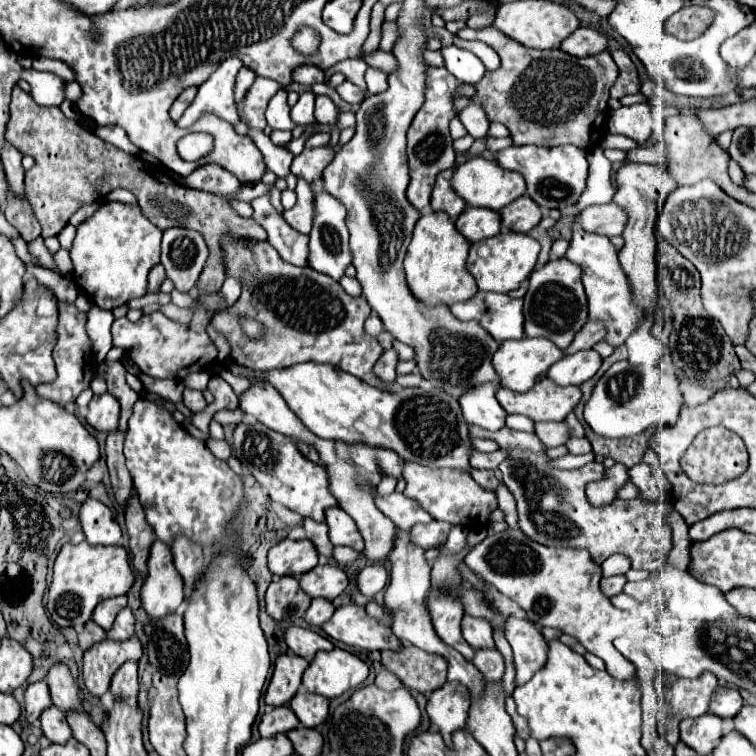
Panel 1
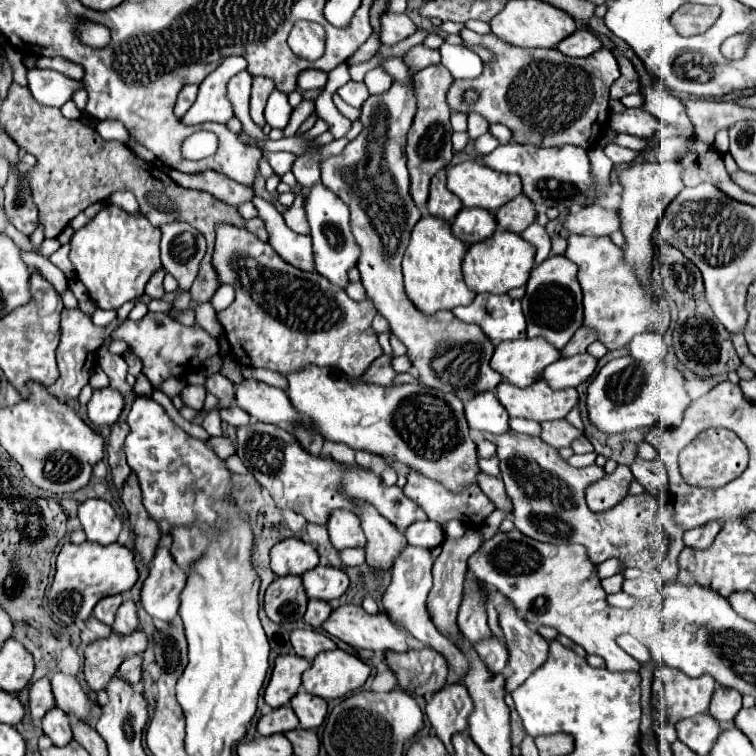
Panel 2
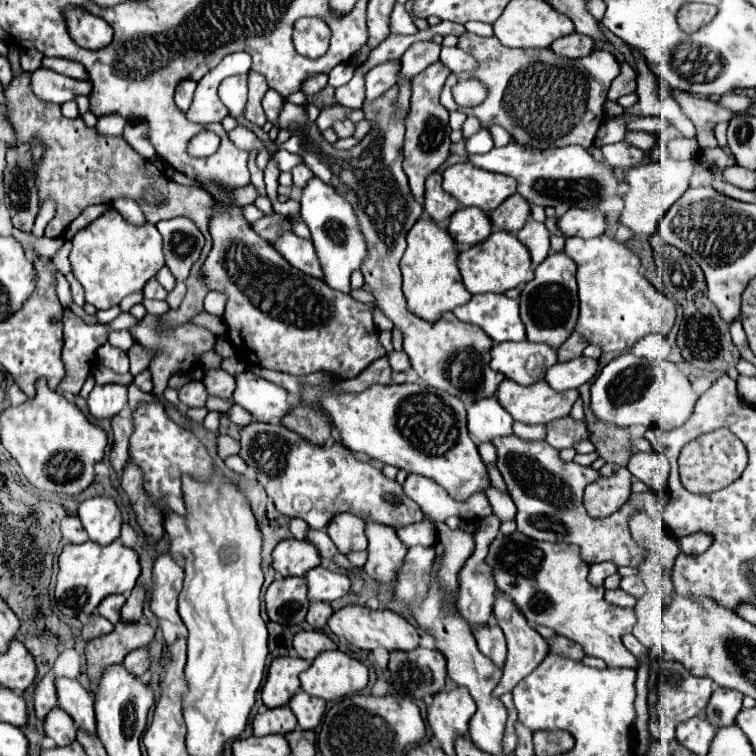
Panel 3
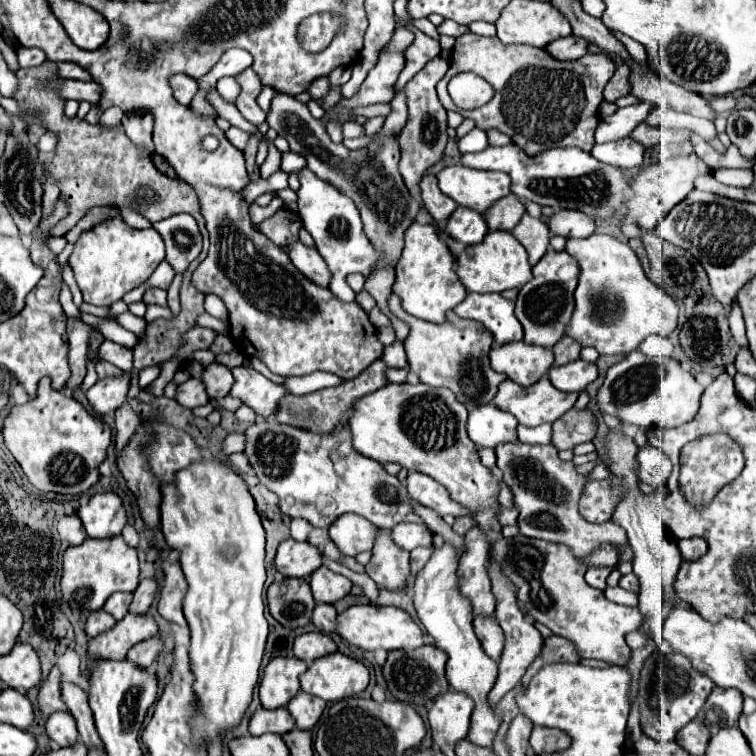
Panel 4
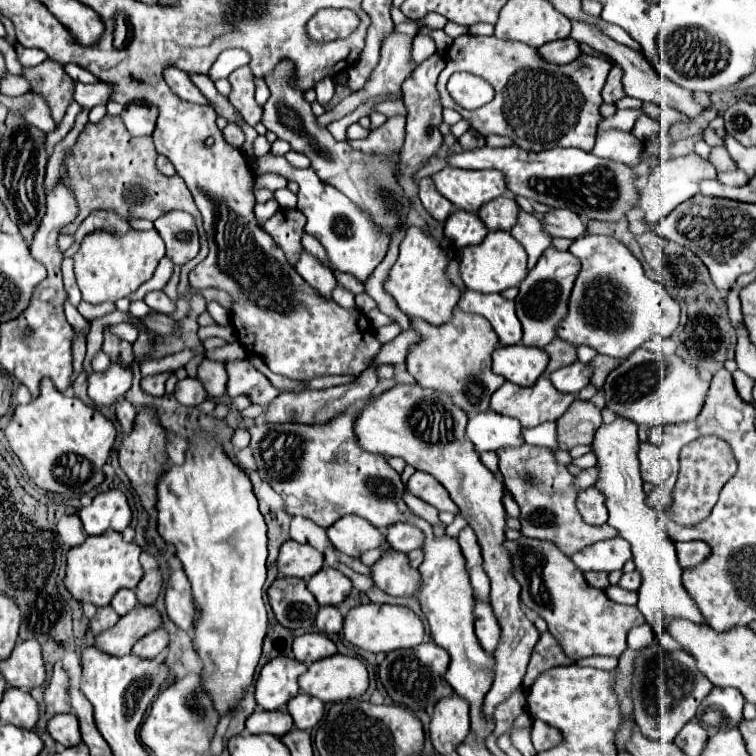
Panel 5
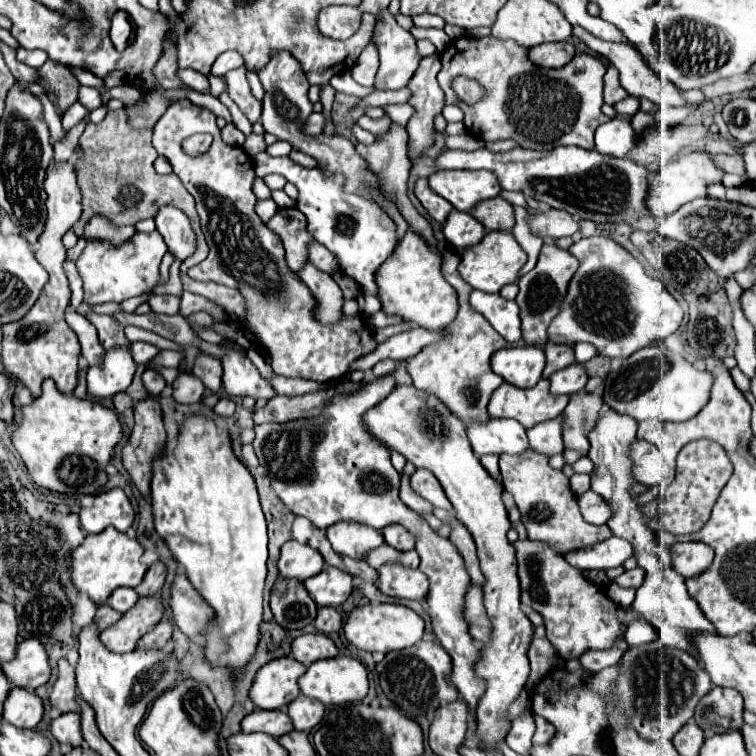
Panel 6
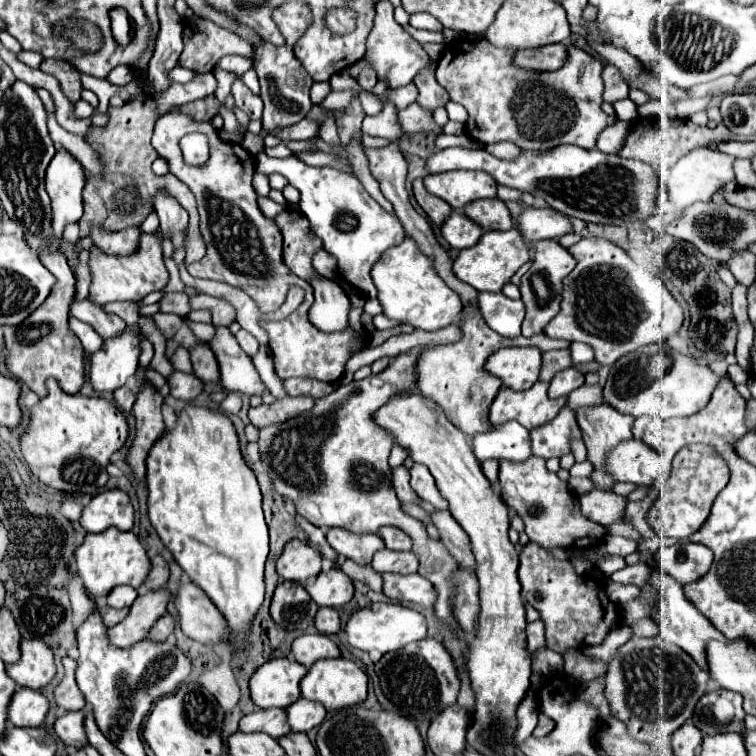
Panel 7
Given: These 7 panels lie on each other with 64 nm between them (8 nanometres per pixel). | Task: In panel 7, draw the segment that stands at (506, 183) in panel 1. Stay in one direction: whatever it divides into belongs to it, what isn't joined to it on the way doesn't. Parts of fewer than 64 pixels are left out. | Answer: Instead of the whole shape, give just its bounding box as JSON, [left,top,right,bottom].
[424,170,496,210]

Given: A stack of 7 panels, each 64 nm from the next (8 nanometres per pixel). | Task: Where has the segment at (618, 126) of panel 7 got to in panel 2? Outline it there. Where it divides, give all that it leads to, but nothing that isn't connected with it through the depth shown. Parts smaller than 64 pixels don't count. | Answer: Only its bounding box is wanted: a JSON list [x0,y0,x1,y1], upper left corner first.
[606,144,640,166]

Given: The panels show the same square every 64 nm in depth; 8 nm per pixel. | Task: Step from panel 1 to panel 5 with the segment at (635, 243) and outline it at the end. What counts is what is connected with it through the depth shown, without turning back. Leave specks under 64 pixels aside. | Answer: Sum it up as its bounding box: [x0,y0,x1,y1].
[638,154,716,226]

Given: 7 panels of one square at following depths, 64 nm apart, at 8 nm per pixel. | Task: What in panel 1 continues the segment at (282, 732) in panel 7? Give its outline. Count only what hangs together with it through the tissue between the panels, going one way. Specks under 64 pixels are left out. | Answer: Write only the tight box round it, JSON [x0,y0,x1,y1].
[258,706,300,738]

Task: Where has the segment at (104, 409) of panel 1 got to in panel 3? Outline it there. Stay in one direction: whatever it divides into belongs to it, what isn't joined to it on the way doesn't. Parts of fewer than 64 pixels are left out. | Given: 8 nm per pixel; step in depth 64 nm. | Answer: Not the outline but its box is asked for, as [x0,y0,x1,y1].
[88,384,128,418]

